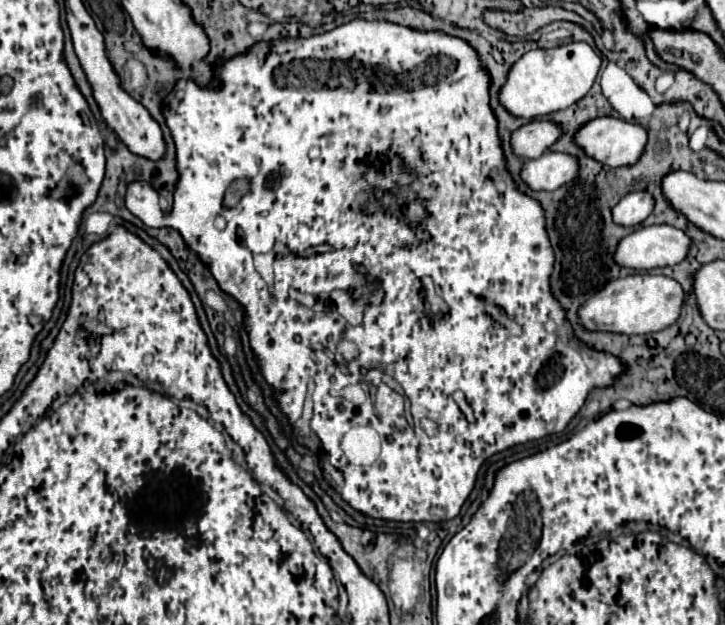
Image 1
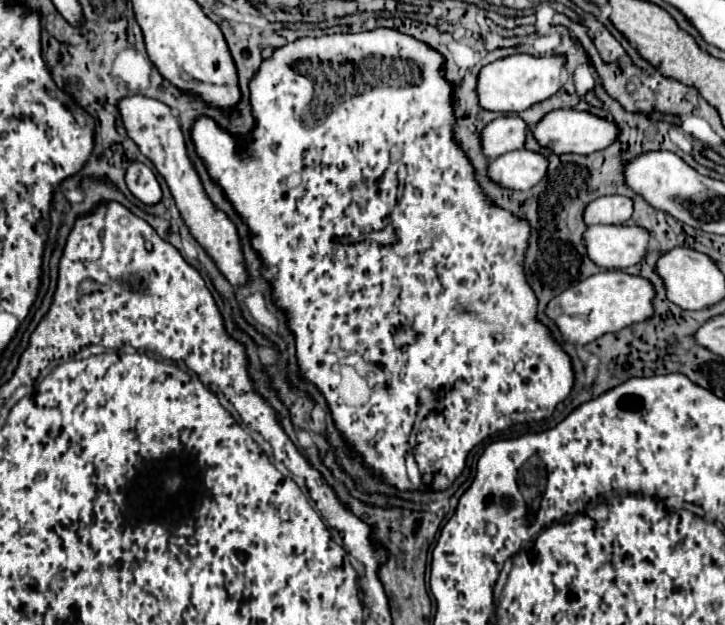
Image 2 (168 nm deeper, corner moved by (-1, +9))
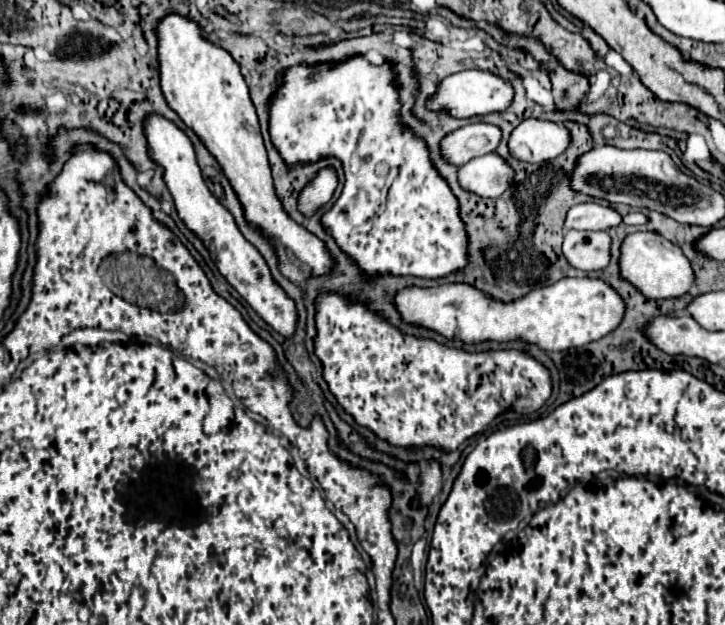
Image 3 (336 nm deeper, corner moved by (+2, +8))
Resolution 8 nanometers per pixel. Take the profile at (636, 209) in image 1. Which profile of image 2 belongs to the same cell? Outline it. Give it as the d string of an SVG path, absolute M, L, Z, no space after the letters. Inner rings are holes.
M603 196L587 204L583 222L591 224L625 224L633 214L633 202L625 196Z

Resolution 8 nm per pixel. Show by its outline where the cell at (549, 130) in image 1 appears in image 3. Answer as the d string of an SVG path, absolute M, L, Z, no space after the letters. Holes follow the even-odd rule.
M492 123L466 125L442 139L442 153L446 161L464 165L474 157L494 153L502 141L502 129Z

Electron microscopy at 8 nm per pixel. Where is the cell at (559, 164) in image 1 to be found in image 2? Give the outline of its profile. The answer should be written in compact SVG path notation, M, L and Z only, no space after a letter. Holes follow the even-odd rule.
M515 150L487 164L487 178L501 188L527 190L547 174L547 160L529 150Z

